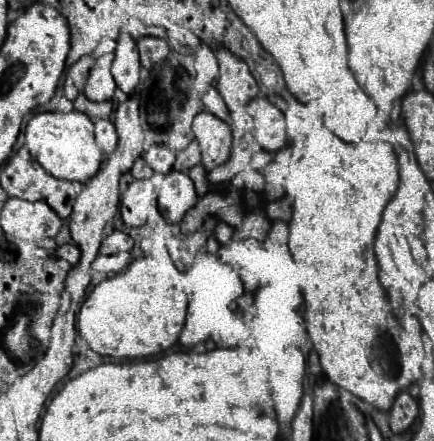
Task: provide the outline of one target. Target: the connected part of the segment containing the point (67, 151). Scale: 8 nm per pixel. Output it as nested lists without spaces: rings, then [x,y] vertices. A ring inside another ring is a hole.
[[[46,111],[34,115],[26,125],[26,147],[30,149],[32,157],[54,177],[66,181],[86,183],[92,179],[100,165],[102,165],[102,151],[94,143],[94,125],[92,119],[80,111]]]

